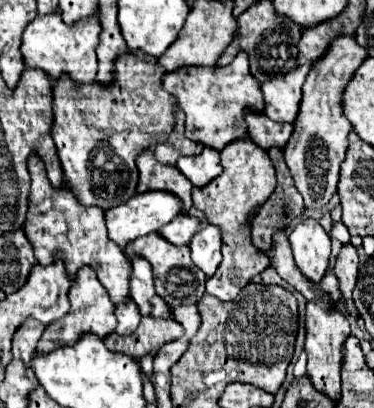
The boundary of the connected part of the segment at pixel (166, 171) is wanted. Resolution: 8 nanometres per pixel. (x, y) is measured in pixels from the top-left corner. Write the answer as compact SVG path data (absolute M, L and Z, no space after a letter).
M144 150L138 156L138 170L140 170L140 182L138 192L150 192L150 190L166 190L170 194L176 194L182 200L182 214L188 214L192 206L192 186L186 176L178 172L174 166L164 166L154 158L152 150Z

